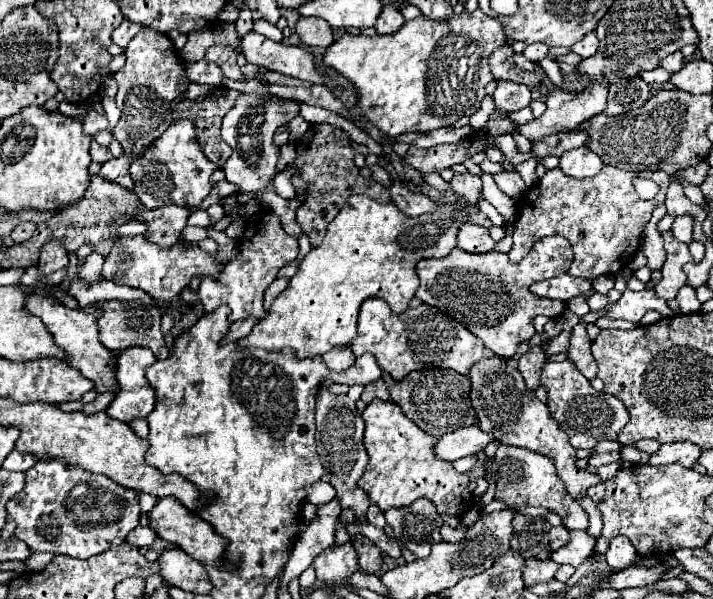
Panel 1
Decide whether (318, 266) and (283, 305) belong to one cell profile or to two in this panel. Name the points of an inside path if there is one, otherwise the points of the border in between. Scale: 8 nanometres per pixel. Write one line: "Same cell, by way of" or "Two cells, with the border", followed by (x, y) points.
Same cell, by way of (301, 287)

